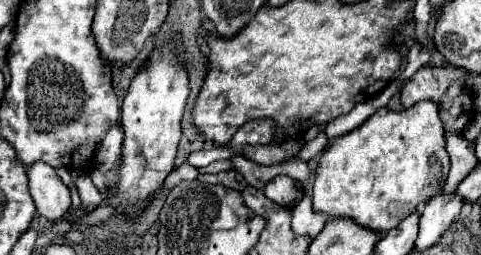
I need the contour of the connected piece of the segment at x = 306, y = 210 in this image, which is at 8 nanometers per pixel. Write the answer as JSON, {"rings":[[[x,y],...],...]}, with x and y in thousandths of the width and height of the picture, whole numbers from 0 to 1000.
{"rings":[[[634,749],[632,769],[617,796],[617,812],[613,812],[613,843],[609,843],[609,867],[605,867],[605,898],[613,906],[613,922],[638,922],[638,929],[655,937],[655,922],[676,890],[680,843],[651,835],[644,761]]]}

